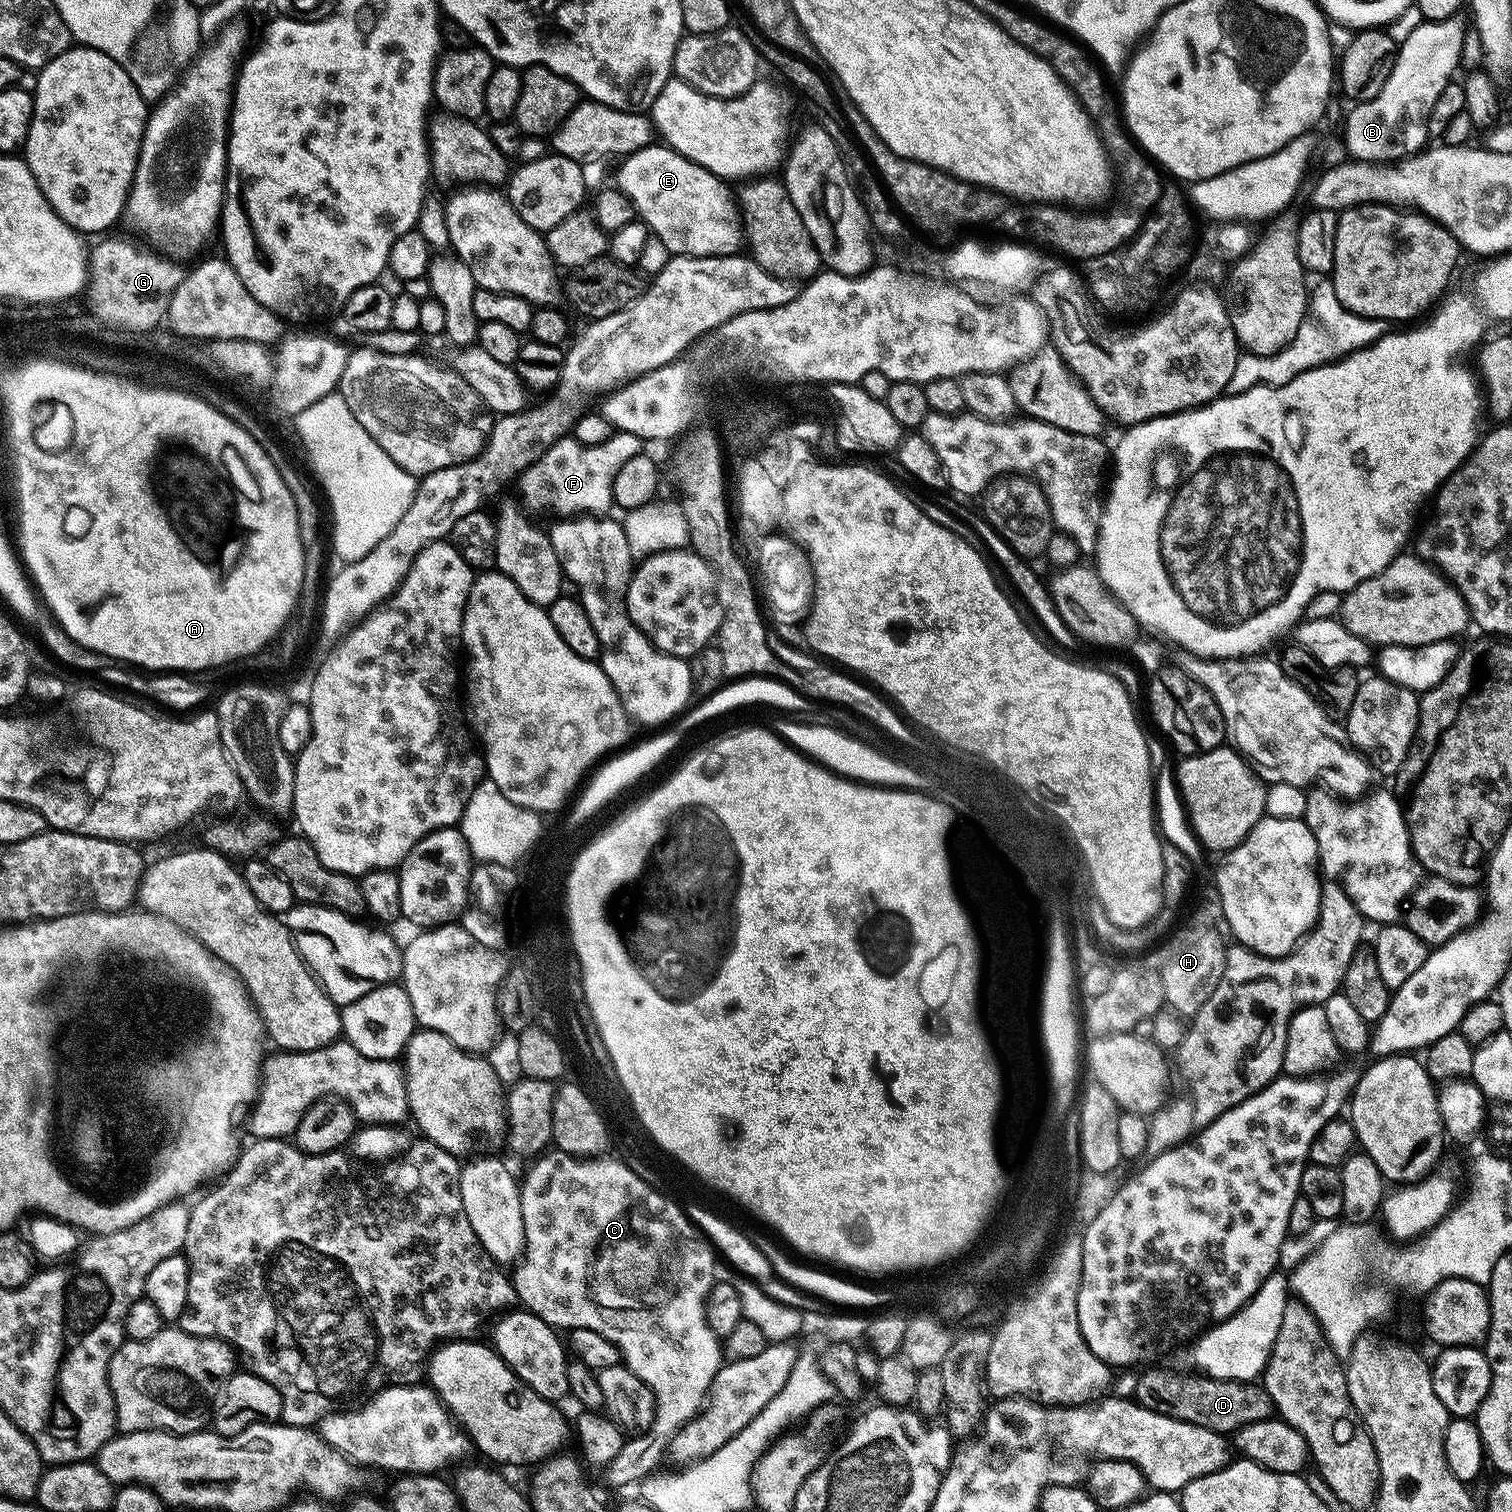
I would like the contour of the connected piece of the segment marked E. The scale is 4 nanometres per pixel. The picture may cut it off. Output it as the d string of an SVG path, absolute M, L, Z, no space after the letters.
M660 142L623 157L619 161L620 173L615 183L635 206L639 219L648 225L653 237L660 239L662 247L672 256L734 256L742 248L742 208L721 177L697 164L695 160L678 154Z

